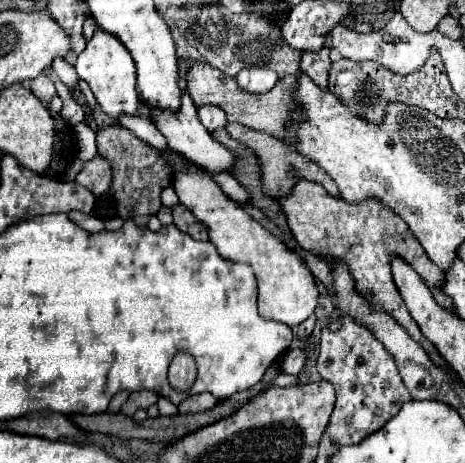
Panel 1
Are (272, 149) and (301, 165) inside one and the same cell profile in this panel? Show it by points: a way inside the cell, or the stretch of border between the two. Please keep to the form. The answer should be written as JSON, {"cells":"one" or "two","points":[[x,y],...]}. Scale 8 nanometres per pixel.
{"cells":"one","points":[[287,159]]}

